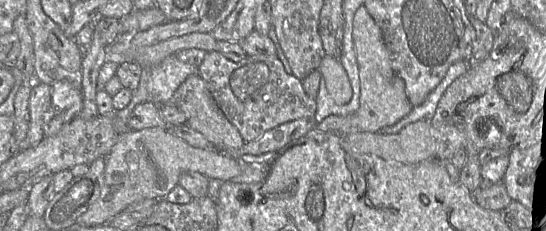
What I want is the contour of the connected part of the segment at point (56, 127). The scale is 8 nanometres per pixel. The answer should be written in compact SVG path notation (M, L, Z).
M68 80L56 81L51 87L51 108L43 127L44 137L56 135L83 108L81 87Z

